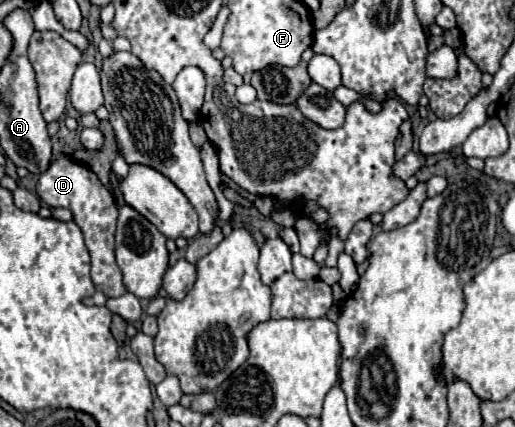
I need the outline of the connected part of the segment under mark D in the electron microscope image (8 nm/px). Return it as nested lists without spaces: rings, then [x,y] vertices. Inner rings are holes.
[[[59,153],[55,161],[51,161],[49,169],[39,177],[36,193],[51,209],[67,207],[73,213],[73,221],[79,225],[85,237],[85,245],[91,255],[91,279],[97,291],[103,291],[107,297],[119,297],[125,293],[123,273],[115,263],[115,223],[117,223],[117,205],[113,195],[101,185],[97,175],[85,165],[73,161],[67,153]]]

